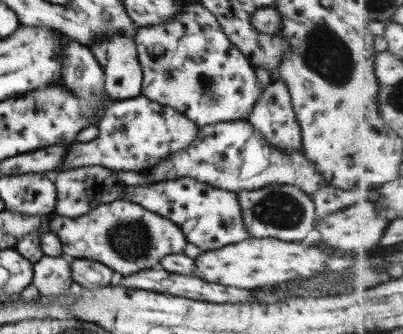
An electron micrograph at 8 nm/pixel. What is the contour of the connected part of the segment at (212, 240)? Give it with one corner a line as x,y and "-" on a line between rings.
194,178
165,180
144,186
122,185
122,199
132,201
150,212
158,213
175,222
187,238
187,242
203,251
218,250
228,244
236,244
250,238
242,219
242,207
235,192
204,184

